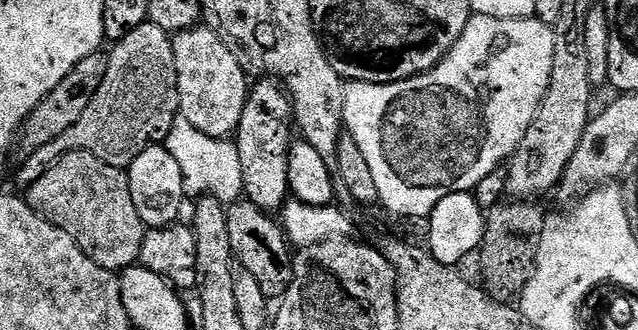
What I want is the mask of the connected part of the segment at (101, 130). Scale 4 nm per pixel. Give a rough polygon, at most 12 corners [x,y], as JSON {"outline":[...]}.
{"outline":[[170,32],[116,40],[67,133],[24,156],[27,189],[64,155],[127,169],[181,109]]}

